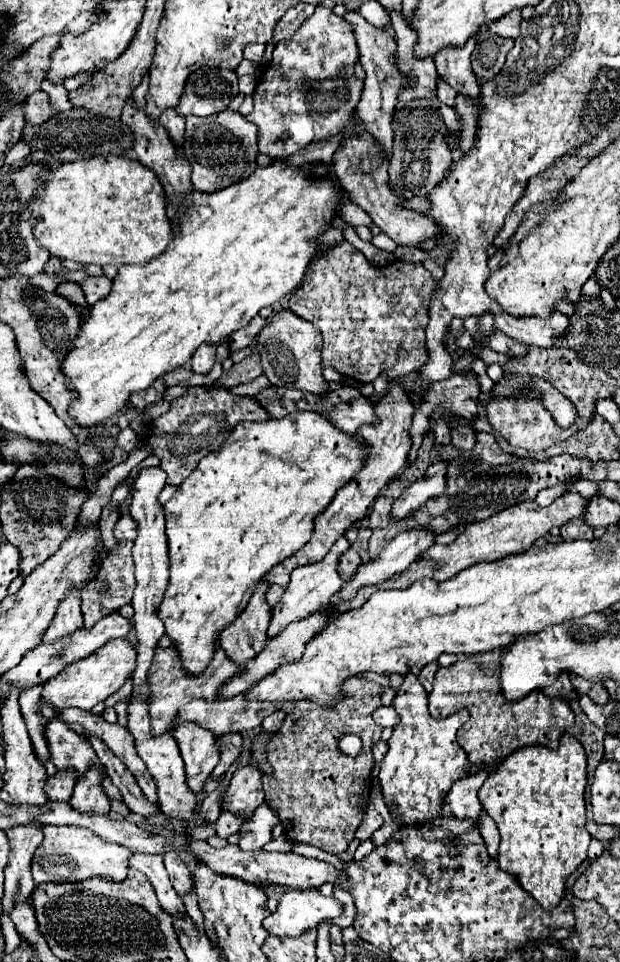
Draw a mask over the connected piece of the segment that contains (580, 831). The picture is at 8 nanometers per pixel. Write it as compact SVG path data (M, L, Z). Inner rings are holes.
M565 733L557 749L531 745L513 751L479 789L479 801L501 833L499 867L515 875L545 911L559 905L567 879L587 857L591 835L585 829L585 785L585 751L573 735Z

